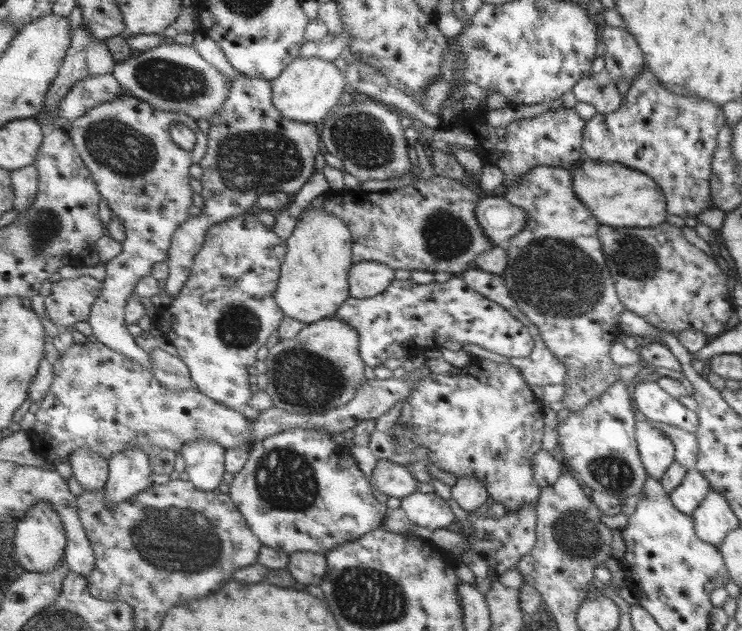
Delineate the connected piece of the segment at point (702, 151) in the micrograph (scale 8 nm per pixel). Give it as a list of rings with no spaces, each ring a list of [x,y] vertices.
[[[644,67],[637,78],[631,78],[625,101],[622,100],[620,108],[614,112],[596,113],[585,121],[581,148],[584,157],[591,160],[621,163],[649,176],[665,198],[666,214],[679,216],[691,223],[699,212],[712,207],[709,200],[709,173],[713,149],[717,144],[716,136],[723,124],[724,116],[719,105],[693,96],[674,96]]]

